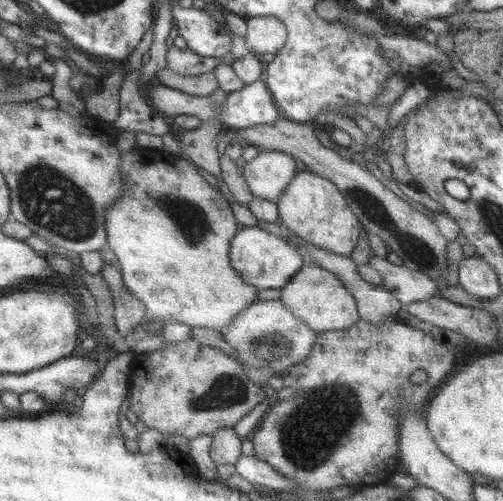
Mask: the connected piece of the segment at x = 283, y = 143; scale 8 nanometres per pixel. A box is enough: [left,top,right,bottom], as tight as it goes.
[224,117,448,282]

